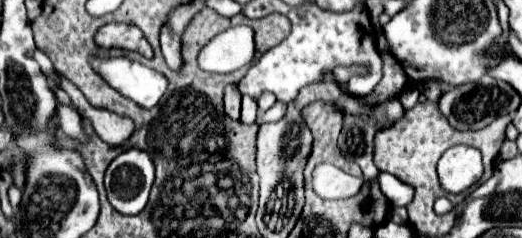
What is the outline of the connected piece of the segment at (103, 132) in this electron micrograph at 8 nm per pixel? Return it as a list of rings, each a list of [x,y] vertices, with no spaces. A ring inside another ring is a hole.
[[[61,77],[61,89],[71,97],[71,101],[77,105],[81,117],[91,119],[95,133],[109,145],[109,147],[119,147],[129,141],[129,137],[135,131],[135,123],[129,117],[111,113],[107,109],[95,109],[89,105],[89,101],[83,97],[83,93],[65,77]]]

